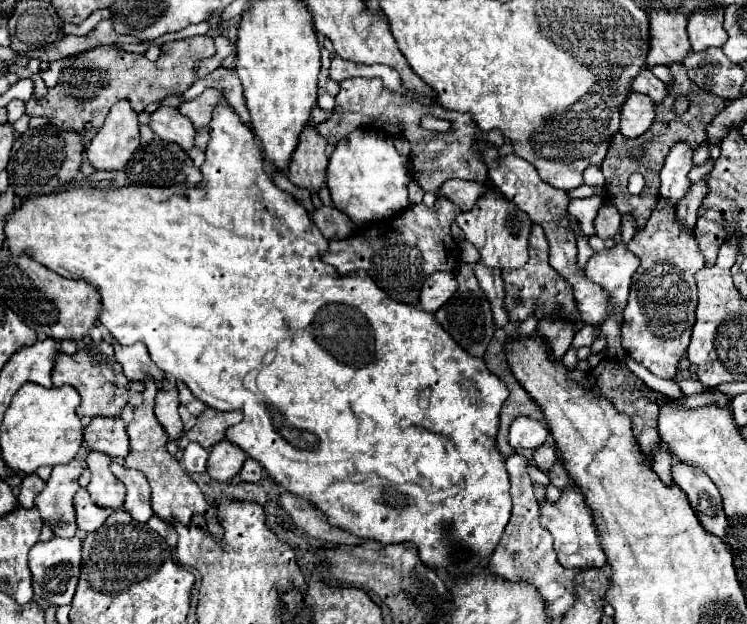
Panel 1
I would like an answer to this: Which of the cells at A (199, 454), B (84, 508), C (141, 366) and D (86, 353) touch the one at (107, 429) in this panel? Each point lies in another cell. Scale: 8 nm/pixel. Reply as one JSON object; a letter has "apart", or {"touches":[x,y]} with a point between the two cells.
{"A":"apart","B":"apart","C":"apart","D":{"touches":[105,416]}}

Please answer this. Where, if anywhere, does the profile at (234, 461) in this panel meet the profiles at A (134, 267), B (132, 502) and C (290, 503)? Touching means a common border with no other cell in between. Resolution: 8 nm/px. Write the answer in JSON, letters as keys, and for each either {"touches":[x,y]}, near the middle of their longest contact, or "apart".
{"A":{"touches":[238,446]},"B":"apart","C":"apart"}

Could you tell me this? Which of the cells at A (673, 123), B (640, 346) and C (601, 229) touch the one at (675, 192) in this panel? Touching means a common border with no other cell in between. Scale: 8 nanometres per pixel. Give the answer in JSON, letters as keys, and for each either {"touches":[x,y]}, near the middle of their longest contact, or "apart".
{"A":{"touches":[666,157]},"B":{"touches":[668,200]},"C":"apart"}

